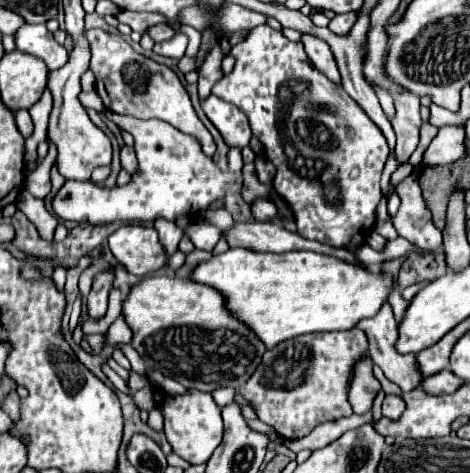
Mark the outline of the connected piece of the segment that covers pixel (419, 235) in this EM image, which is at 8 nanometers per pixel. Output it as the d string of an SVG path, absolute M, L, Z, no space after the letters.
M409 175L405 181L401 181L395 187L395 191L401 197L399 213L393 217L393 225L397 233L403 239L411 241L425 255L439 253L443 235L441 235L441 229L433 225L431 213L425 209L417 177Z

